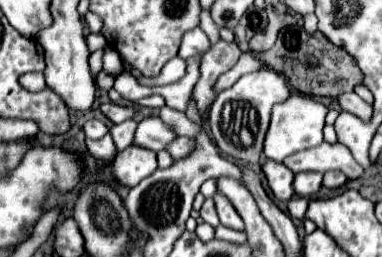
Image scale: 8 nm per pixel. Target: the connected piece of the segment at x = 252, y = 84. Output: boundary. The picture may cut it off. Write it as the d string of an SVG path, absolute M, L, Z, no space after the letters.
M263 69L243 75L233 87L221 91L211 105L209 129L213 133L213 141L219 151L235 161L243 161L247 165L257 165L263 151L263 141L271 121L271 109L275 103L287 101L291 95L287 81L275 69Z

